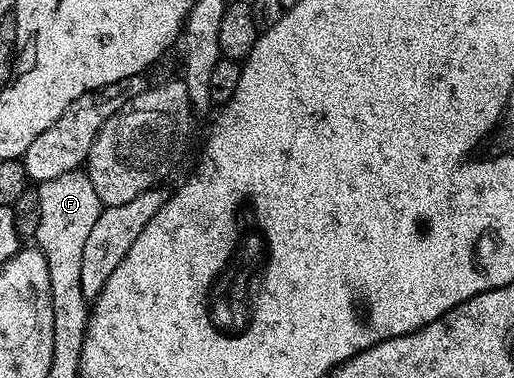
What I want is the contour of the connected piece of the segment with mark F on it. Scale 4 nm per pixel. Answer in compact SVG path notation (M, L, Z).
M80 169L69 171L60 177L53 178L51 181L39 184L36 190L40 197L40 222L34 243L45 254L45 261L48 262L52 303L62 303L62 299L78 299L78 303L81 303L81 301L85 300L80 285L82 252L90 231L103 211L102 203L92 187L91 179Z

